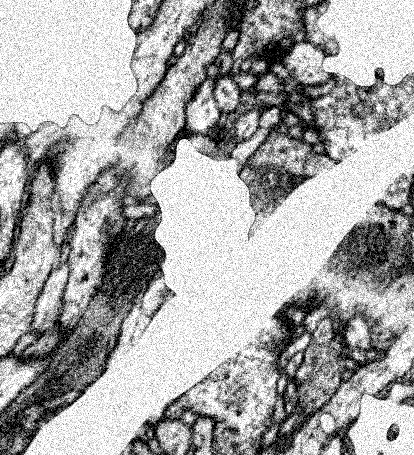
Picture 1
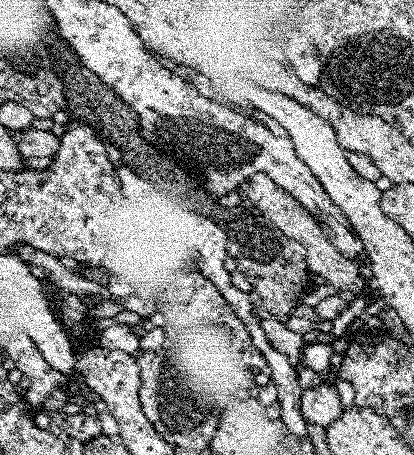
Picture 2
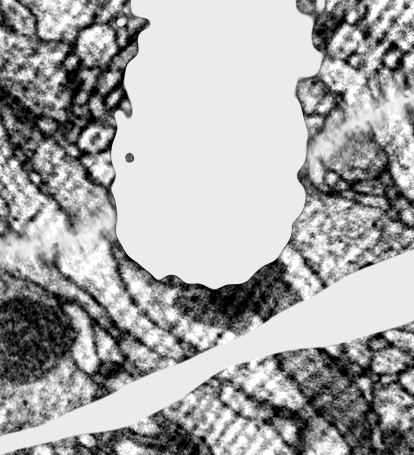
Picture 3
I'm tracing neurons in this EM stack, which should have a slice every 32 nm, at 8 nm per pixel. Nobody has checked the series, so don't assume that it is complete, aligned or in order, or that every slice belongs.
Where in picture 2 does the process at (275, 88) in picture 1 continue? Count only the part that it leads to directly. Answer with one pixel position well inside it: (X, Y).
(308, 380)

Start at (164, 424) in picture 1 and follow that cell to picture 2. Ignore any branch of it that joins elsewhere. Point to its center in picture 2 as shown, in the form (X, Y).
(31, 144)

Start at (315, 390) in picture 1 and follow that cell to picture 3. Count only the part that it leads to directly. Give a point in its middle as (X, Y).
(356, 159)

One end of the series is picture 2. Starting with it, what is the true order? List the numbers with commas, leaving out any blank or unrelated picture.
2, 3, 1

